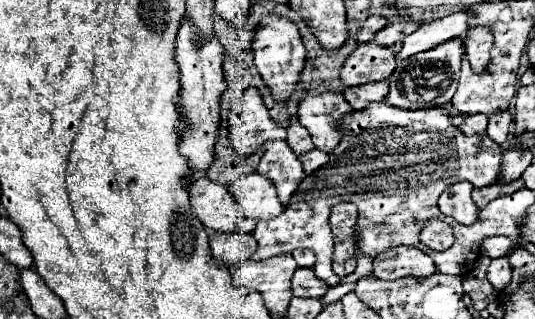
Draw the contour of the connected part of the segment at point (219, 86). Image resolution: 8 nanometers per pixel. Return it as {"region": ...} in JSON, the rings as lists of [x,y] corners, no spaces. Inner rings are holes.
{"region":[[[188,17],[182,19],[178,37],[176,37],[176,63],[180,67],[180,109],[184,111],[184,119],[190,125],[190,129],[184,133],[180,141],[180,153],[188,159],[188,167],[192,173],[206,171],[214,159],[214,143],[218,137],[218,121],[220,121],[220,95],[226,89],[226,81],[222,75],[222,53],[224,47],[220,47],[220,41],[216,39],[216,33],[212,33],[208,39],[200,41],[200,31],[192,27],[192,21]]]}

